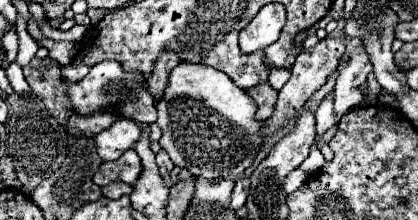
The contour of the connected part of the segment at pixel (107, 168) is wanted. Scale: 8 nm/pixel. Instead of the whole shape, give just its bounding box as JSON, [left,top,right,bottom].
[94,150,142,186]

